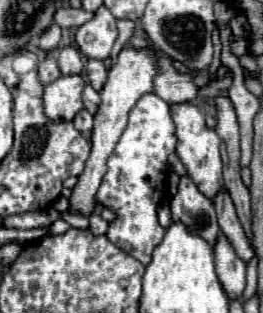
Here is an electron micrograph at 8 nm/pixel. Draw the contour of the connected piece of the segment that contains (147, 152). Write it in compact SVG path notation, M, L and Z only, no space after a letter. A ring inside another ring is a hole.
M154 93L140 97L132 107L128 127L114 149L116 157L108 159L108 173L104 175L96 195L102 207L108 207L116 213L116 219L108 225L106 237L144 265L152 261L152 251L166 233L158 223L156 211L160 199L166 193L166 181L170 175L168 155L174 153L176 141L170 105Z

